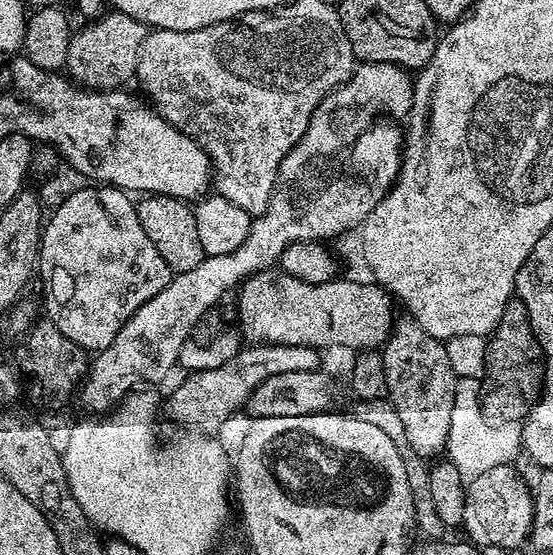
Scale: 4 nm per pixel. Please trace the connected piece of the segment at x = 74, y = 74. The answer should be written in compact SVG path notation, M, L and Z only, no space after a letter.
M115 10L105 11L96 20L89 20L83 25L85 28L77 27L70 38L70 50L66 53L64 68L67 75L71 77L77 85L91 88L93 90L116 90L129 79L136 75L138 58L142 50L142 42L146 35L146 25L130 18L130 14L122 14Z

